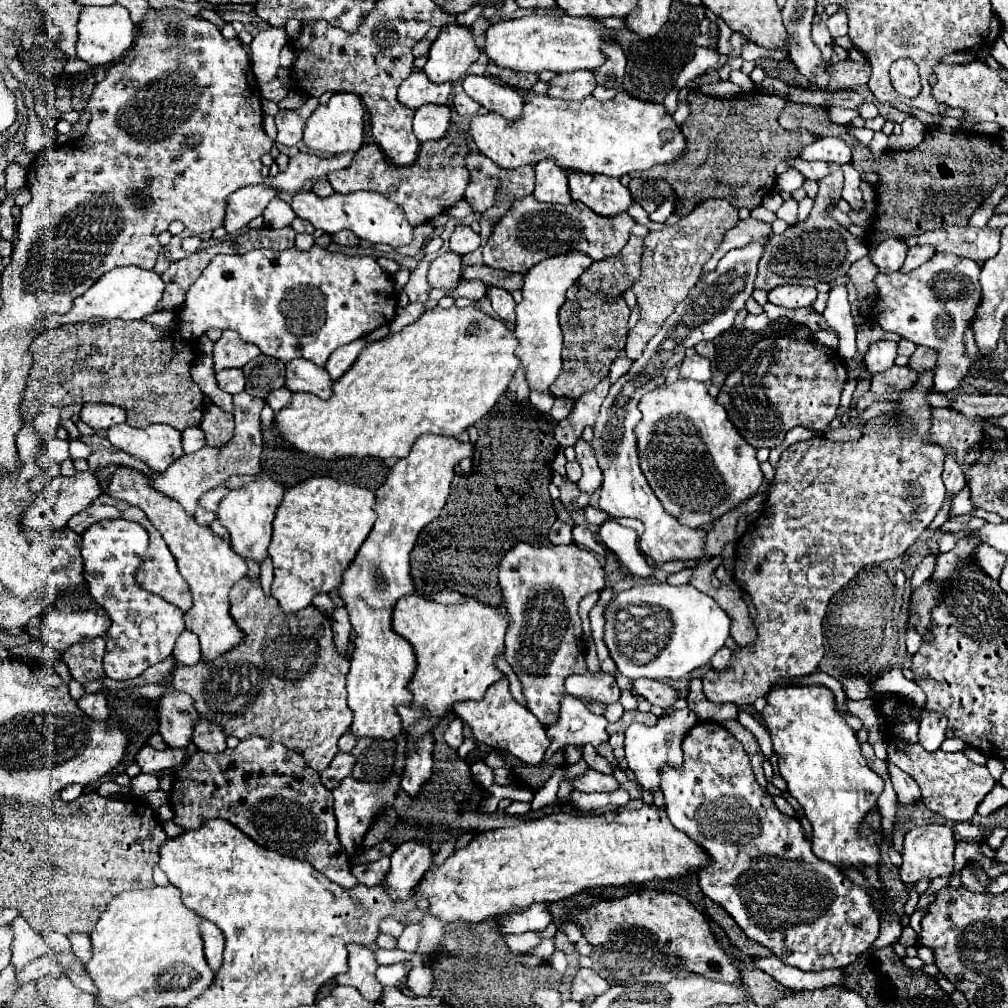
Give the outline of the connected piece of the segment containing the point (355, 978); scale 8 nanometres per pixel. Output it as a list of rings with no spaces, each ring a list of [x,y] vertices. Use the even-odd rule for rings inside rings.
[[[348,944],[348,972],[338,974],[336,982],[354,986],[366,1000],[376,1002],[382,996],[382,984],[376,980],[378,962],[374,952],[360,944]]]

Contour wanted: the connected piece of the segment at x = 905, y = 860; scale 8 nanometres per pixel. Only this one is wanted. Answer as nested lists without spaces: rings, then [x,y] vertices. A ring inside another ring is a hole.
[[[916,826],[904,836],[904,848],[902,848],[902,866],[900,866],[900,880],[908,886],[918,884],[924,878],[938,878],[938,876],[950,876],[954,872],[954,834],[948,826]]]

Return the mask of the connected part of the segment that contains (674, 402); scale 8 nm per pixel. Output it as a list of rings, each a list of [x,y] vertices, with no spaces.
[[[678,380],[672,386],[656,388],[644,394],[638,404],[642,420],[636,426],[640,468],[654,490],[656,498],[662,502],[666,512],[674,516],[680,524],[690,528],[702,528],[712,524],[744,500],[748,500],[762,486],[760,462],[756,460],[756,450],[738,436],[738,430],[730,424],[726,410],[712,398],[704,384],[694,380]]]

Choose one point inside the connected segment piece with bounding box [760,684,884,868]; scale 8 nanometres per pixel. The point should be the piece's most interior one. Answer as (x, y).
(818, 755)

